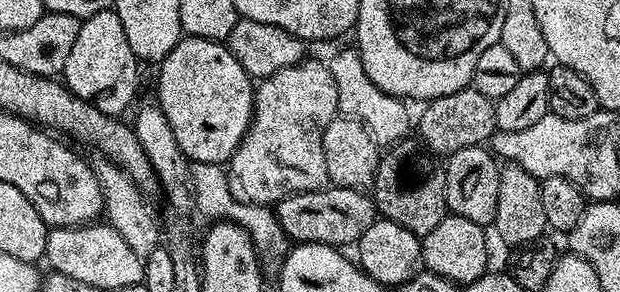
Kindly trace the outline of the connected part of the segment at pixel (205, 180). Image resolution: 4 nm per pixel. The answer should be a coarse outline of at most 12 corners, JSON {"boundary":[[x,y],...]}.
{"boundary":[[194,162],[194,207],[240,226],[266,263],[280,263],[287,239],[267,206],[235,200],[221,166]]}

